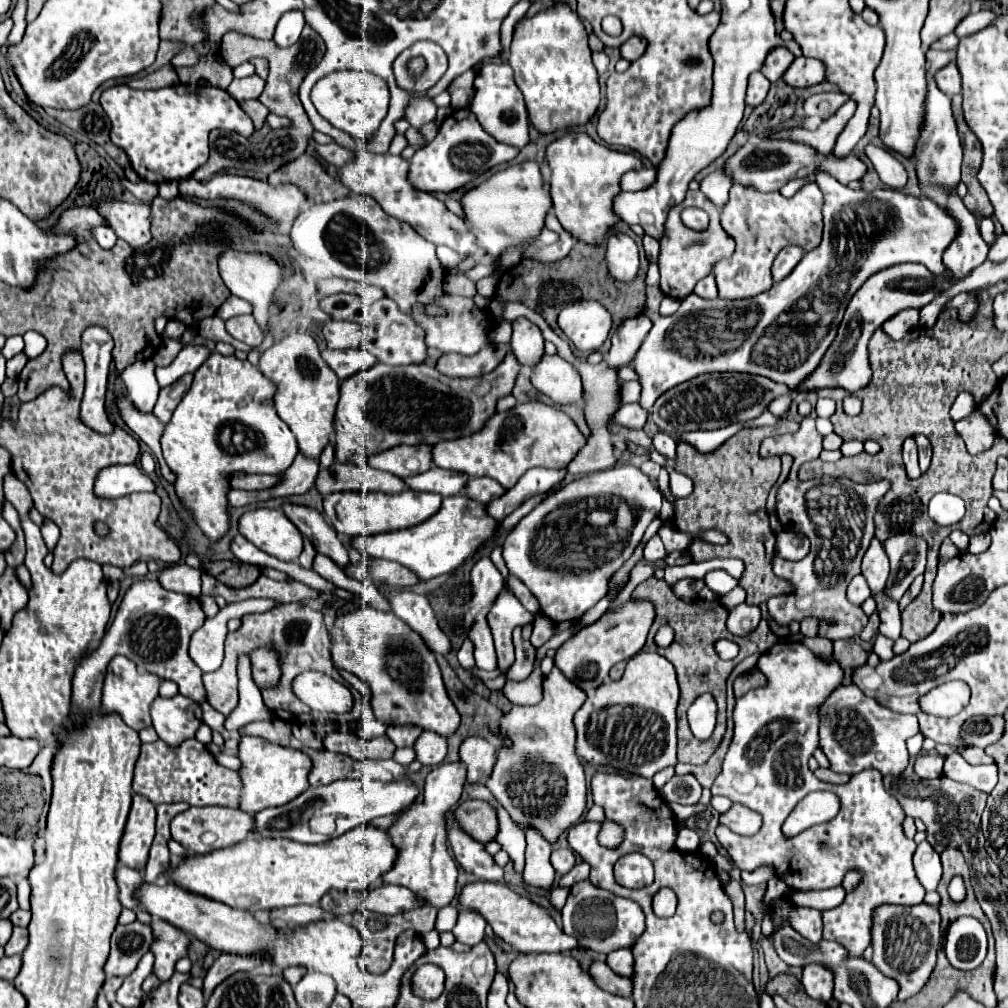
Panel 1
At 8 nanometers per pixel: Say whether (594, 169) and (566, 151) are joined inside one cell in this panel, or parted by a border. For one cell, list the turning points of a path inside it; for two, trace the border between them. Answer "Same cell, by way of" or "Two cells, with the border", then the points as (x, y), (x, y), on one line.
Same cell, by way of (578, 162)

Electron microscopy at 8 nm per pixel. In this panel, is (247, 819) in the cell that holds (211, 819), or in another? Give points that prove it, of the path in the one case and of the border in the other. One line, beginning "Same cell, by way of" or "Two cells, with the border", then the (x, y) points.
Same cell, by way of (235, 828)

